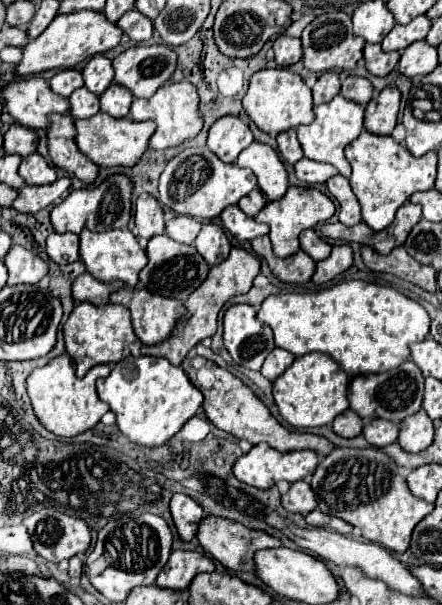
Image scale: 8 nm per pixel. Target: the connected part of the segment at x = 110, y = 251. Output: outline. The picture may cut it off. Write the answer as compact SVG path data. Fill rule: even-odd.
M124 228L124 230L106 230L106 232L92 232L92 230L82 230L80 234L80 258L86 264L86 270L100 282L112 282L112 280L122 280L130 288L136 286L138 282L138 272L146 266L148 256L146 252L138 246L134 234Z

